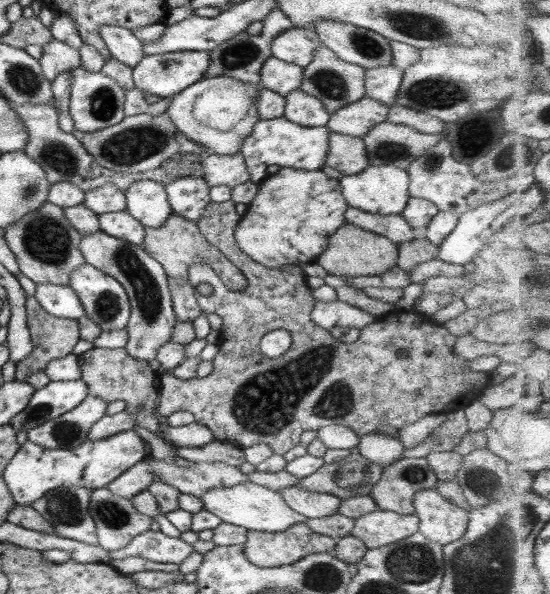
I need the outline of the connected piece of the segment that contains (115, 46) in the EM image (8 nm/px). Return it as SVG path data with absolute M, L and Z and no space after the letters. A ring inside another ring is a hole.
M100 25L100 37L110 56L134 68L144 57L144 47L140 40L133 36L132 31L116 25Z

